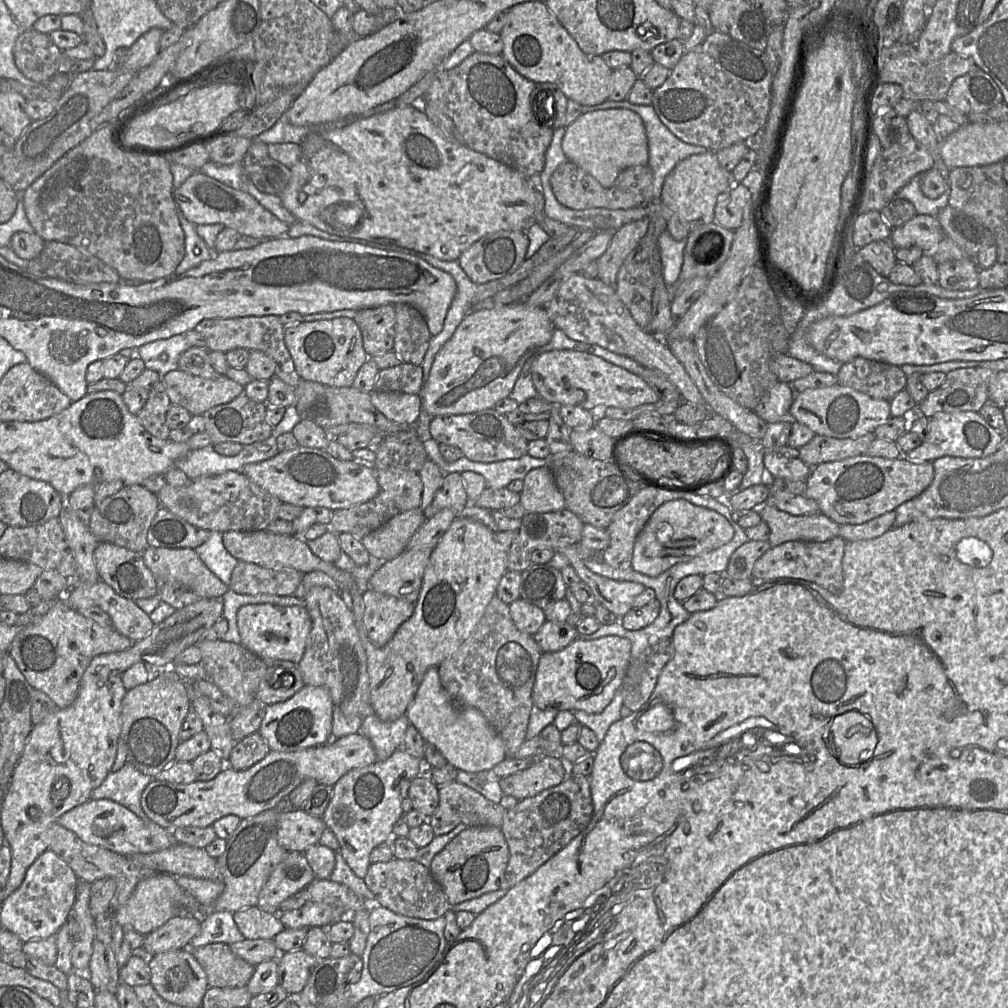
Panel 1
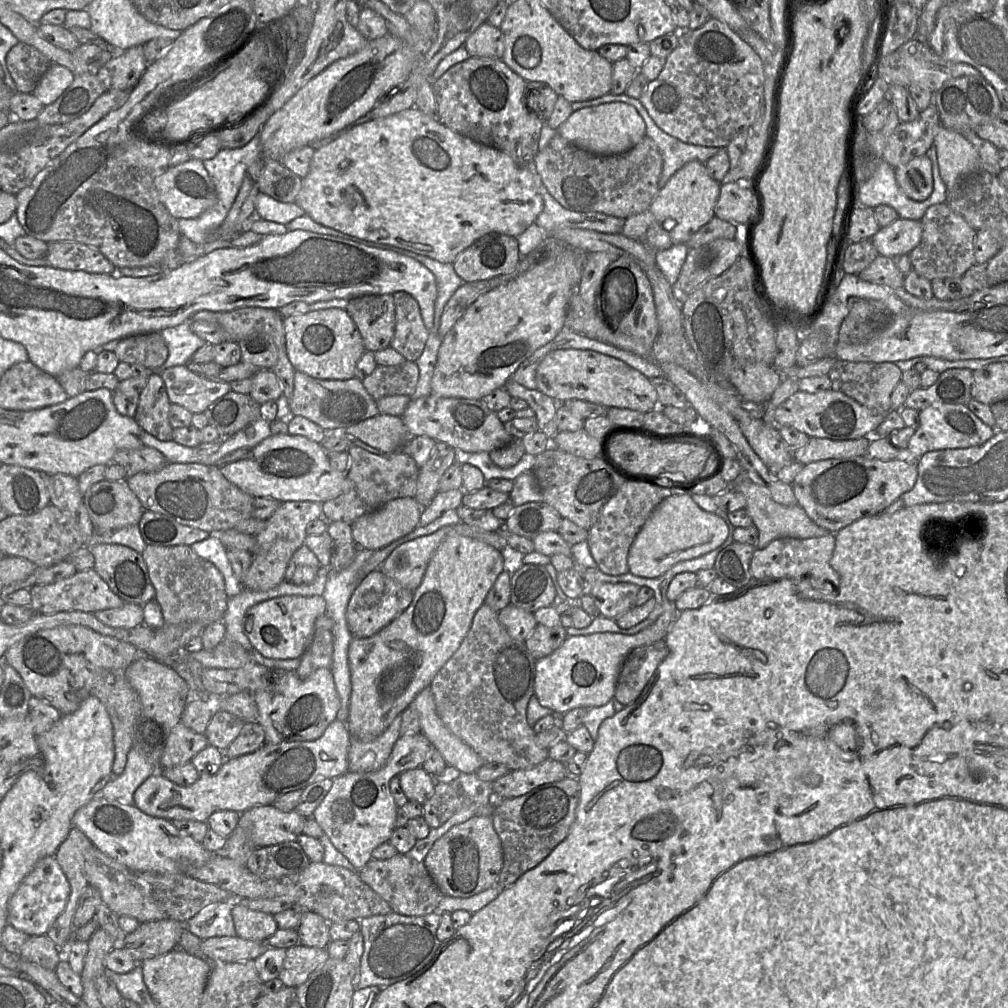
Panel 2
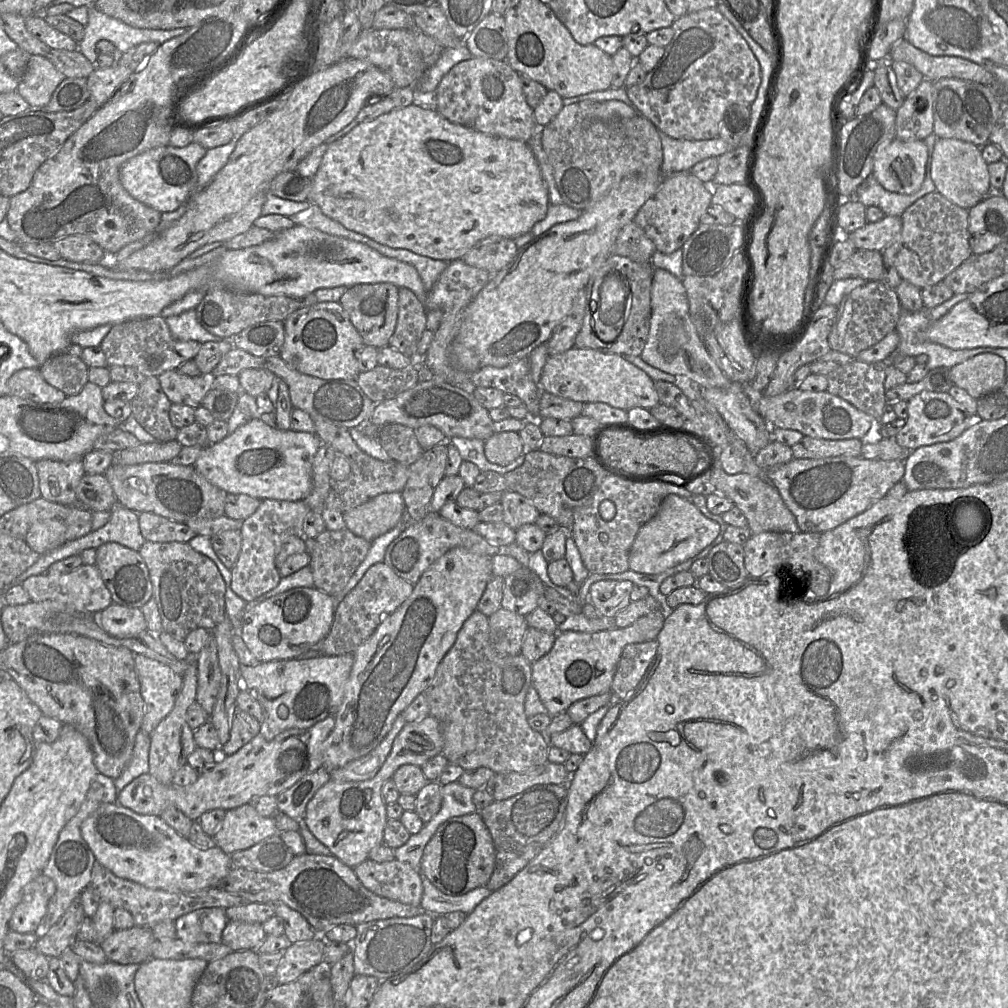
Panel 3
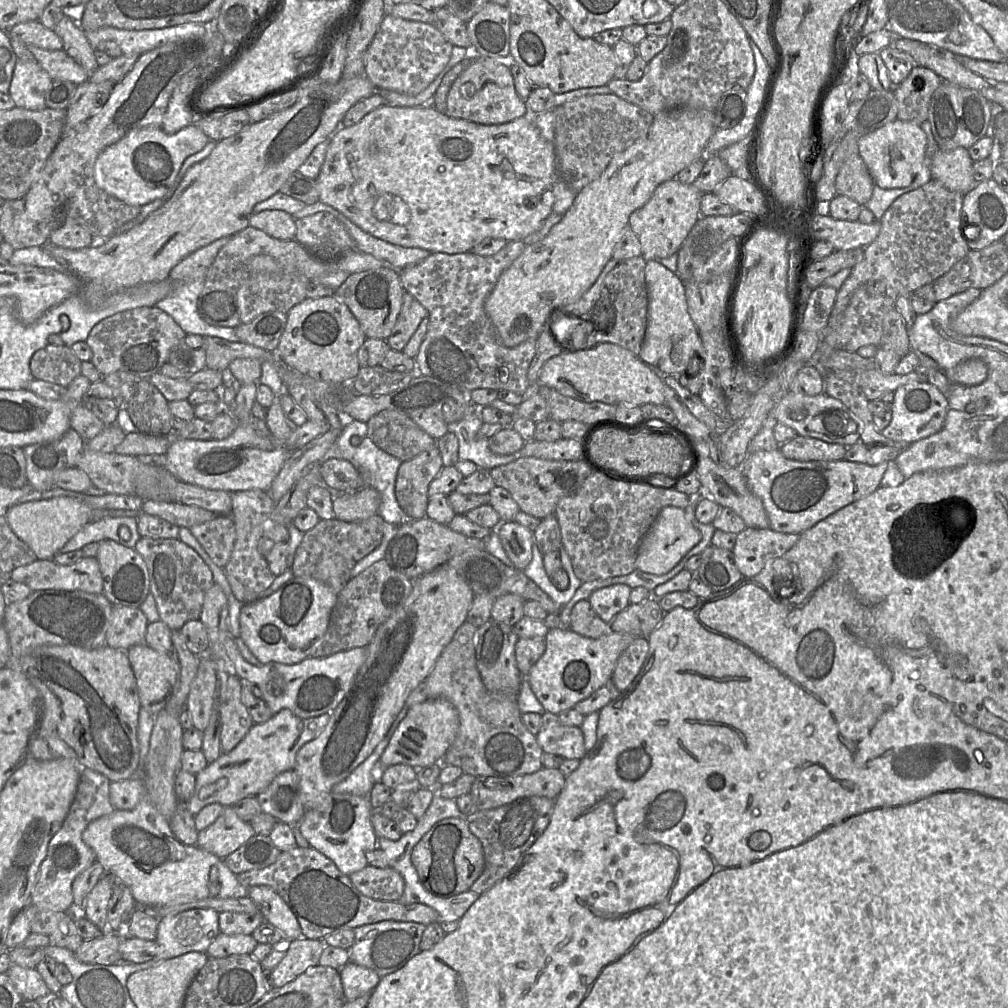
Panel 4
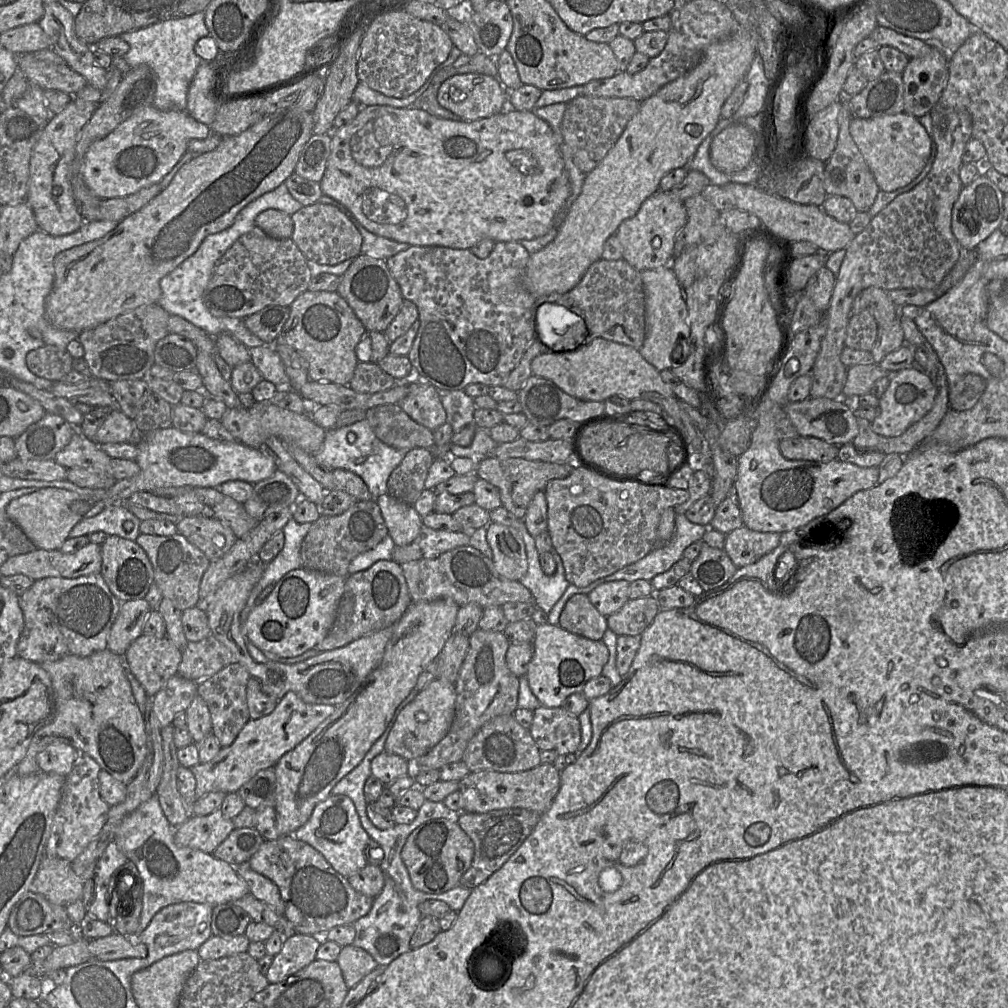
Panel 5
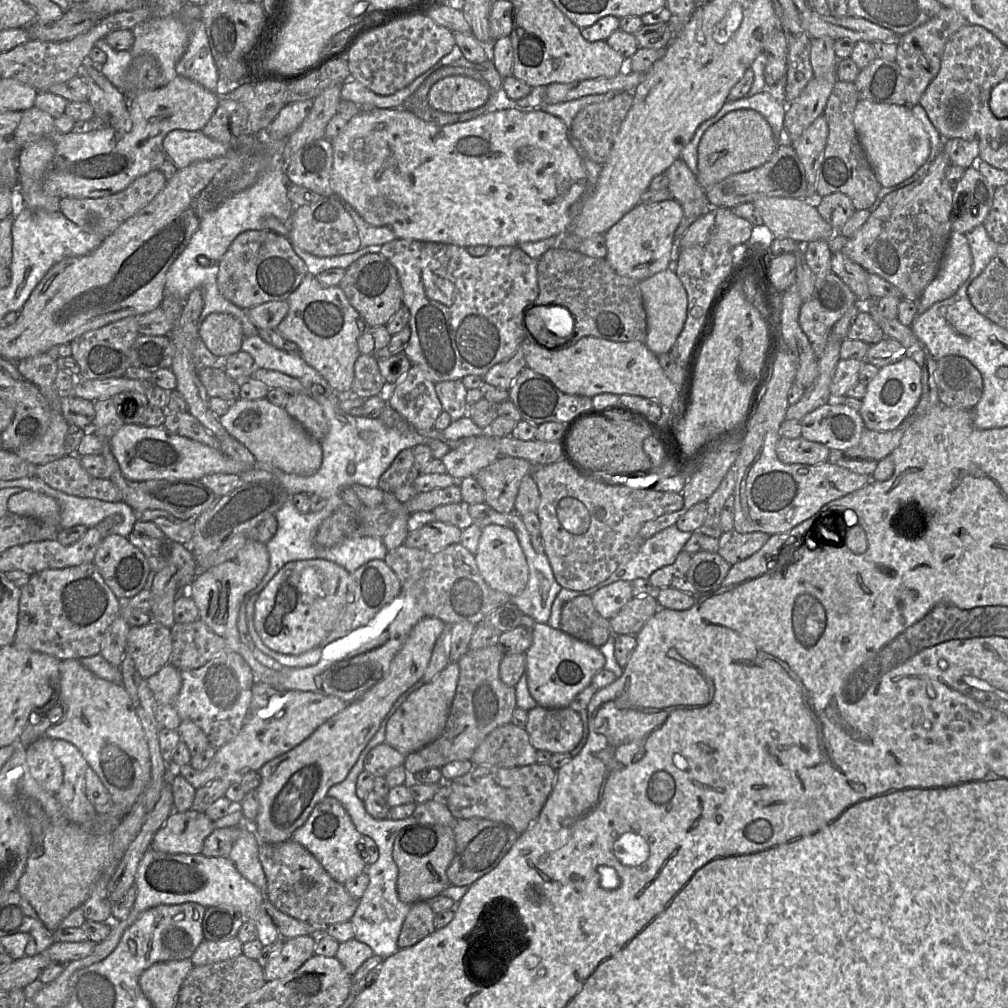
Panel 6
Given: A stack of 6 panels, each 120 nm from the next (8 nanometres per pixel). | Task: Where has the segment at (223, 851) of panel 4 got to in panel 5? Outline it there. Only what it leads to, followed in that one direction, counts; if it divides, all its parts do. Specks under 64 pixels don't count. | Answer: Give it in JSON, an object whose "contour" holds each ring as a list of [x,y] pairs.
{"contour":[[[220,809],[206,816],[190,817],[180,826],[175,828],[175,843],[182,847],[200,850],[207,854],[213,854],[214,850],[228,837],[235,829],[232,819],[226,818]]]}

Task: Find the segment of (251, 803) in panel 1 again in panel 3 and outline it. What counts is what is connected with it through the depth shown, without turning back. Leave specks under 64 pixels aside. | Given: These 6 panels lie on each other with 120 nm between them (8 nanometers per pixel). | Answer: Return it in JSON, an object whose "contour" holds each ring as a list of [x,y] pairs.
{"contour":[[[328,716],[308,729],[293,728],[285,730],[270,741],[266,740],[259,733],[237,752],[227,756],[223,761],[216,763],[212,768],[199,774],[195,783],[189,786],[165,785],[160,783],[151,774],[142,774],[118,792],[117,803],[142,815],[160,816],[168,807],[175,807],[186,817],[193,821],[198,821],[203,813],[210,810],[223,809],[228,811],[249,804],[252,800],[261,796],[277,796],[291,788],[305,775],[315,772],[322,767],[322,745],[333,730],[334,725],[335,717]]]}

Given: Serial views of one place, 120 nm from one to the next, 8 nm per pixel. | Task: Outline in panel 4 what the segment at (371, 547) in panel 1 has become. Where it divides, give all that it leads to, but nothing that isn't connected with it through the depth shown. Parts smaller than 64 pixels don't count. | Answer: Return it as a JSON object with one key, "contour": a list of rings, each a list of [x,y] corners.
{"contour":[[[365,487],[355,493],[334,493],[335,519],[357,522],[378,514],[381,496],[373,488]]]}

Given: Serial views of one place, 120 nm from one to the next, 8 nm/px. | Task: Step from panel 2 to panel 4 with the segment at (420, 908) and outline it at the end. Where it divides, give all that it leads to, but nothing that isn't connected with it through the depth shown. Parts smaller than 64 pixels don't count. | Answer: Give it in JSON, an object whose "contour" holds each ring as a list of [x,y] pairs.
{"contour":[[[368,864],[349,878],[362,894],[377,900],[398,901],[405,889],[402,875],[391,867],[378,868]]]}

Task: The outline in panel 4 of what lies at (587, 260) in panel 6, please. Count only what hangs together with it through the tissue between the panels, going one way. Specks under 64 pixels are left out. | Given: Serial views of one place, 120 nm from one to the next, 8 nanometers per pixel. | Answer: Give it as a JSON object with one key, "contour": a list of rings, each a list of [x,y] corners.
{"contour":[[[642,256],[629,259],[611,258],[603,268],[597,280],[576,302],[558,309],[569,316],[577,317],[584,321],[582,326],[579,325],[579,323],[578,326],[574,326],[573,336],[575,330],[578,329],[577,327],[580,327],[581,330],[580,336],[574,341],[566,339],[563,334],[561,334],[561,347],[564,351],[578,351],[592,348],[600,343],[613,343],[639,356],[647,326],[648,295],[645,281],[646,263],[647,260]]]}

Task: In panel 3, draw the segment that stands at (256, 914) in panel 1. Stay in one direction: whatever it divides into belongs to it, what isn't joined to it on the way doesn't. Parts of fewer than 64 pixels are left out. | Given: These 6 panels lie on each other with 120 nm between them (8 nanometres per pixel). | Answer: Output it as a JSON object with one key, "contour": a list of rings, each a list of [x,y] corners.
{"contour":[[[229,921],[222,932],[221,943],[233,951],[256,950],[266,937],[262,924]]]}

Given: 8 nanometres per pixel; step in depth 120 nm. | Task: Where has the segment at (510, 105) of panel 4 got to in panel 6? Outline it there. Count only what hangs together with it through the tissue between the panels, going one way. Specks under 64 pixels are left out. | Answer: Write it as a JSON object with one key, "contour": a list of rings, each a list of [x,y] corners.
{"contour":[[[469,76],[444,77],[432,85],[428,93],[430,106],[447,113],[463,113],[483,106],[489,99],[487,82]]]}

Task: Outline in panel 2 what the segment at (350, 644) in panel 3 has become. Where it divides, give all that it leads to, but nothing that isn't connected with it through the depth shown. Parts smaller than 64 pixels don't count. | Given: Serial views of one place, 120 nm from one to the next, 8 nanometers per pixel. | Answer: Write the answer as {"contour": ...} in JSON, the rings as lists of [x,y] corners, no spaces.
{"contour":[[[380,569],[370,572],[354,590],[347,605],[346,621],[352,637],[367,638],[378,633],[411,604],[413,594]]]}

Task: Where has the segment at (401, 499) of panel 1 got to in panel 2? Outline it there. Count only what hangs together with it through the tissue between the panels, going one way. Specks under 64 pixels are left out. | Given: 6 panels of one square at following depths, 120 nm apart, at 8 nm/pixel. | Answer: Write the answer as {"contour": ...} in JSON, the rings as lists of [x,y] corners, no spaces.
{"contour":[[[355,444],[347,452],[350,462],[346,476],[351,481],[351,488],[337,498],[322,503],[323,518],[327,522],[342,521],[351,525],[359,517],[377,510],[391,500],[415,497],[419,468],[405,452],[378,456]]]}

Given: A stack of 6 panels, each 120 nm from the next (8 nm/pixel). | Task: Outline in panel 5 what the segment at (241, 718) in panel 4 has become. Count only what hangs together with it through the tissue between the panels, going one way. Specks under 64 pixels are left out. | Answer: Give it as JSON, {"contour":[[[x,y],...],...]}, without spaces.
{"contour":[[[235,662],[227,665],[213,676],[197,683],[197,695],[207,704],[212,724],[212,733],[220,746],[230,746],[249,721],[250,715],[247,704],[247,683],[250,674],[241,664]]]}

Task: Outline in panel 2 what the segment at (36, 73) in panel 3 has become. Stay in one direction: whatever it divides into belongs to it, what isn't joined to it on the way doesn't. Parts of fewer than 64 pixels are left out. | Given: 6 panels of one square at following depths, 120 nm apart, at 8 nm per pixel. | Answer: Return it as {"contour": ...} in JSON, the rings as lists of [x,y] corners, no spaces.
{"contour":[[[52,63],[39,80],[32,94],[44,105],[48,106],[66,90],[73,82],[75,75],[66,67]]]}

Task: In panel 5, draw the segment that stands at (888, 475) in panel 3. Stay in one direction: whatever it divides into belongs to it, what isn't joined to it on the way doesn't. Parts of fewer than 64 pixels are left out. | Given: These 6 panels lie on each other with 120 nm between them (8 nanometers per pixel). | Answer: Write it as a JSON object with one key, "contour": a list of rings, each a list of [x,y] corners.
{"contour":[[[774,405],[770,410],[752,413],[753,430],[747,450],[738,457],[737,476],[733,495],[741,510],[743,526],[760,532],[787,531],[806,525],[811,520],[826,515],[858,491],[872,488],[878,484],[879,469],[860,467],[852,463],[834,459],[828,463],[809,460],[788,460],[780,452],[780,439],[776,424],[782,416],[787,416],[785,408]]]}

